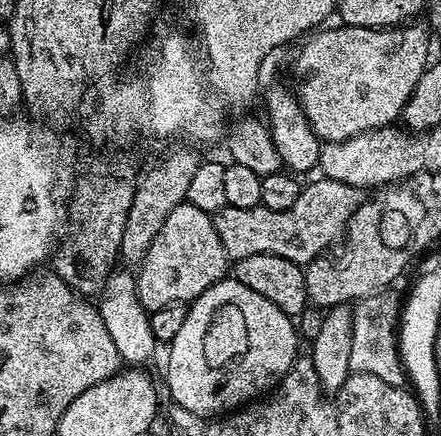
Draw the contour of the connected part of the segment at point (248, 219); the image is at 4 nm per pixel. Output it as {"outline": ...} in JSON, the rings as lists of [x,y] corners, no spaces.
{"outline":[[[317,178],[314,184],[306,183],[302,187],[299,198],[295,198],[295,203],[287,210],[226,206],[213,216],[213,225],[230,261],[251,258],[251,254],[275,254],[306,266],[313,259],[324,257],[329,240],[338,235],[341,224],[345,224],[345,219],[350,218],[366,199],[366,189],[338,180]]]}

